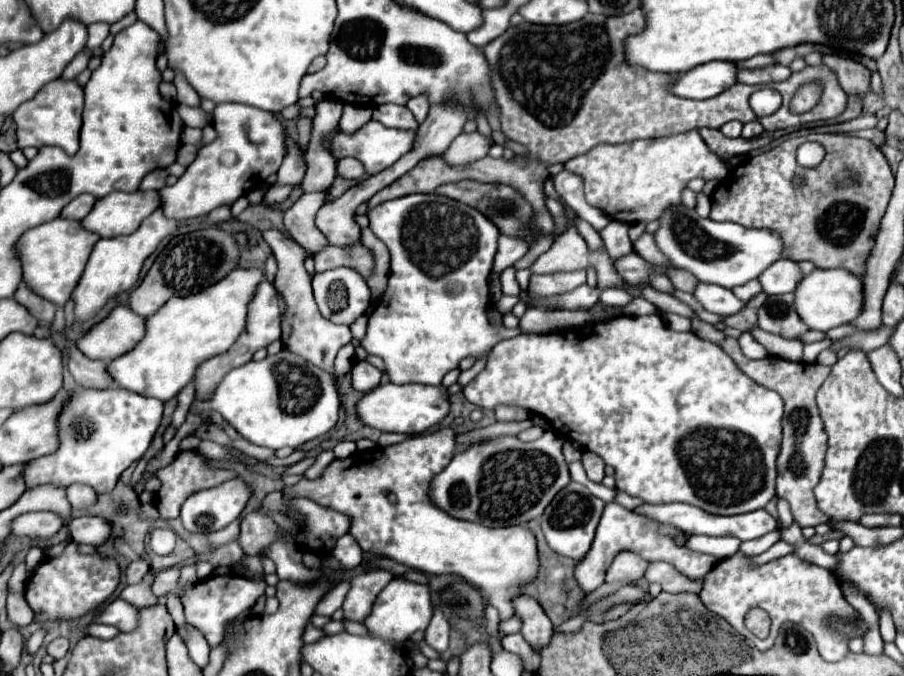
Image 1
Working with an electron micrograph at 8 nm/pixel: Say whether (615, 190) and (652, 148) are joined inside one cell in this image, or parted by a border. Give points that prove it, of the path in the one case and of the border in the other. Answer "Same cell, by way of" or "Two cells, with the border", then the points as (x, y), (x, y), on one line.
Same cell, by way of (628, 191)

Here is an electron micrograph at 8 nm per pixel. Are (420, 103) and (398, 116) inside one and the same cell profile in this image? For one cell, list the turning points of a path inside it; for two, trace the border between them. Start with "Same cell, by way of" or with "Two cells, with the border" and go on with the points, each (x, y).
Two cells, with the border (406, 106), (410, 110), (410, 113), (412, 113), (412, 115), (414, 116), (414, 119), (416, 119), (416, 121), (419, 124)

